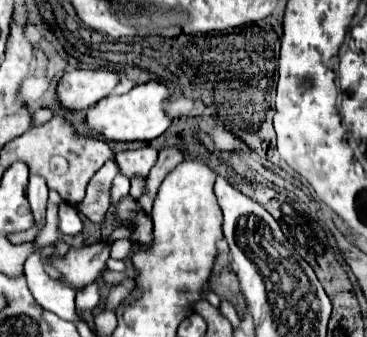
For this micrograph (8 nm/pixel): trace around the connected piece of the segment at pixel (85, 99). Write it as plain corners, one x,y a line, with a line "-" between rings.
72,70
58,84
58,102
70,110
86,110
110,96
120,84
120,74
114,70

